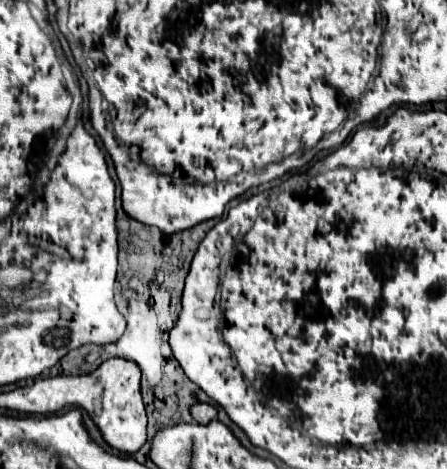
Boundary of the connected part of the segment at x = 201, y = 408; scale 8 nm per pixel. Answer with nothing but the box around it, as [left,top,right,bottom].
[191,403,217,425]

